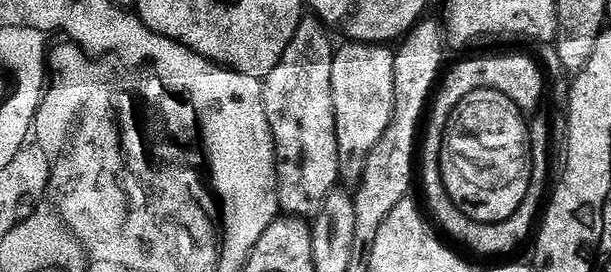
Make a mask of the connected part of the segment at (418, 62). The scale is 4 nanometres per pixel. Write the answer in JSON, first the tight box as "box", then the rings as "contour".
{"box":[353,20,444,250],"contour":[[[421,20],[403,38],[404,46],[395,50],[394,91],[396,92],[396,102],[392,112],[392,121],[389,122],[384,134],[378,139],[368,158],[365,159],[362,176],[359,178],[359,180],[361,179],[360,190],[356,195],[354,194],[356,222],[354,223],[353,245],[364,245],[367,250],[371,250],[386,218],[392,214],[399,201],[405,200],[409,196],[408,188],[414,185],[414,146],[418,141],[418,130],[421,128],[426,106],[429,104],[434,93],[434,86],[441,76],[440,60],[444,57],[444,43],[436,34],[435,23],[428,20]]]}

